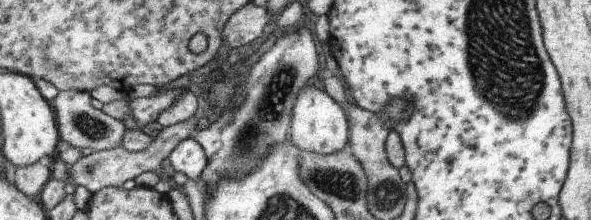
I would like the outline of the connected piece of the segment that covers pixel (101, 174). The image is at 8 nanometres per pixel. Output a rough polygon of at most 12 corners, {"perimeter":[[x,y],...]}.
{"perimeter":[[198,118],[166,125],[145,149],[95,150],[67,166],[70,187],[91,195],[144,171],[161,161]]}

